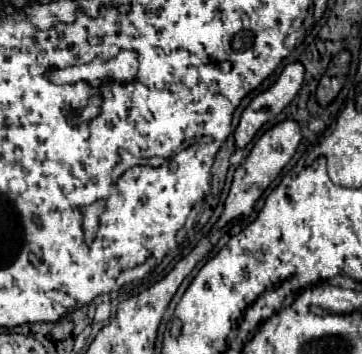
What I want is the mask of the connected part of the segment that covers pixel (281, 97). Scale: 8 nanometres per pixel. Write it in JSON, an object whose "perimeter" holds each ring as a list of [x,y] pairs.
{"perimeter":[[[299,62],[285,66],[277,82],[251,100],[251,104],[243,110],[235,130],[237,148],[245,148],[261,130],[261,126],[273,120],[297,96],[303,84],[303,72],[305,70]]]}

